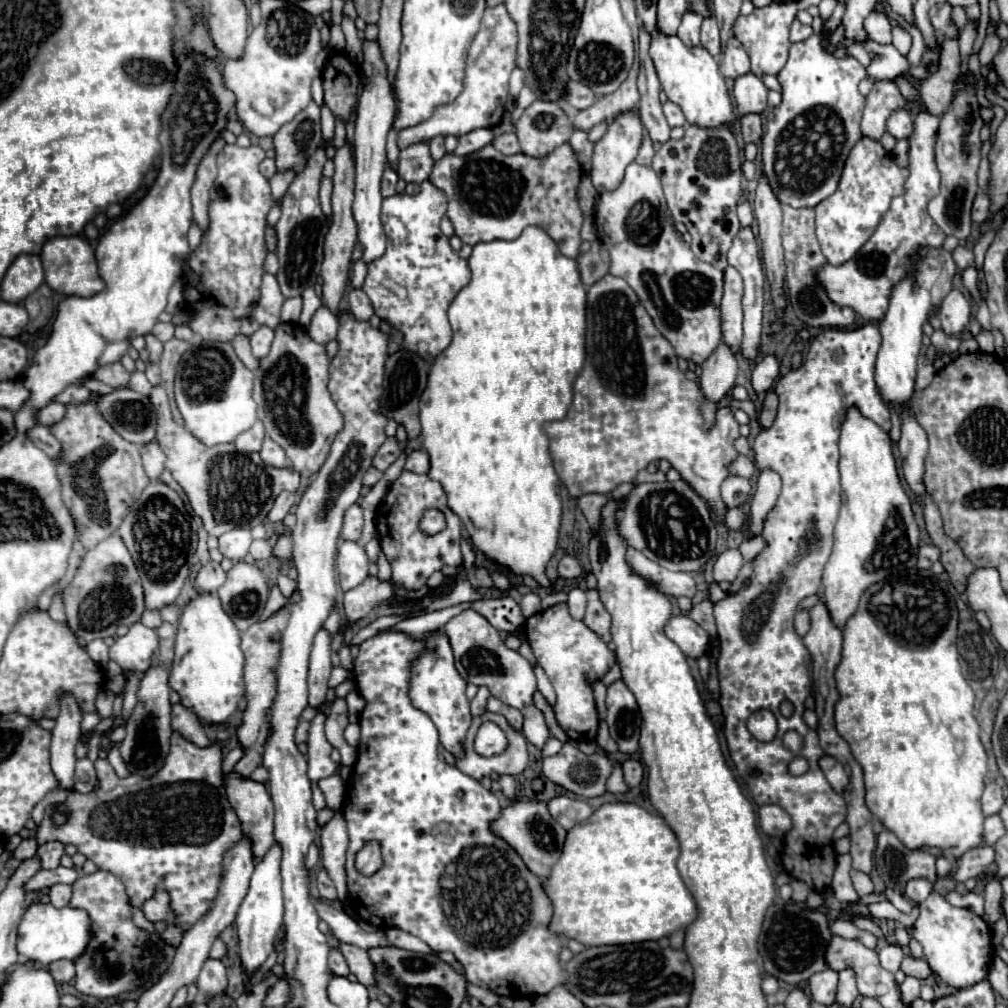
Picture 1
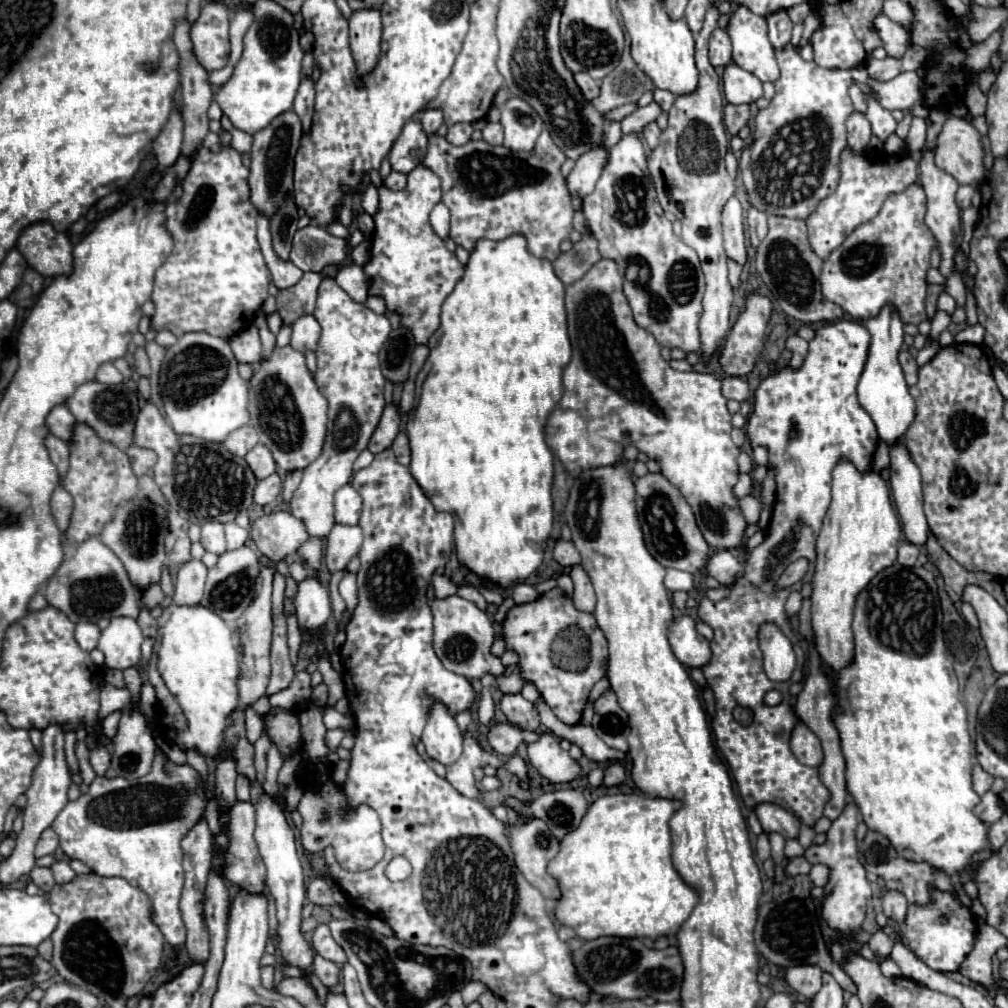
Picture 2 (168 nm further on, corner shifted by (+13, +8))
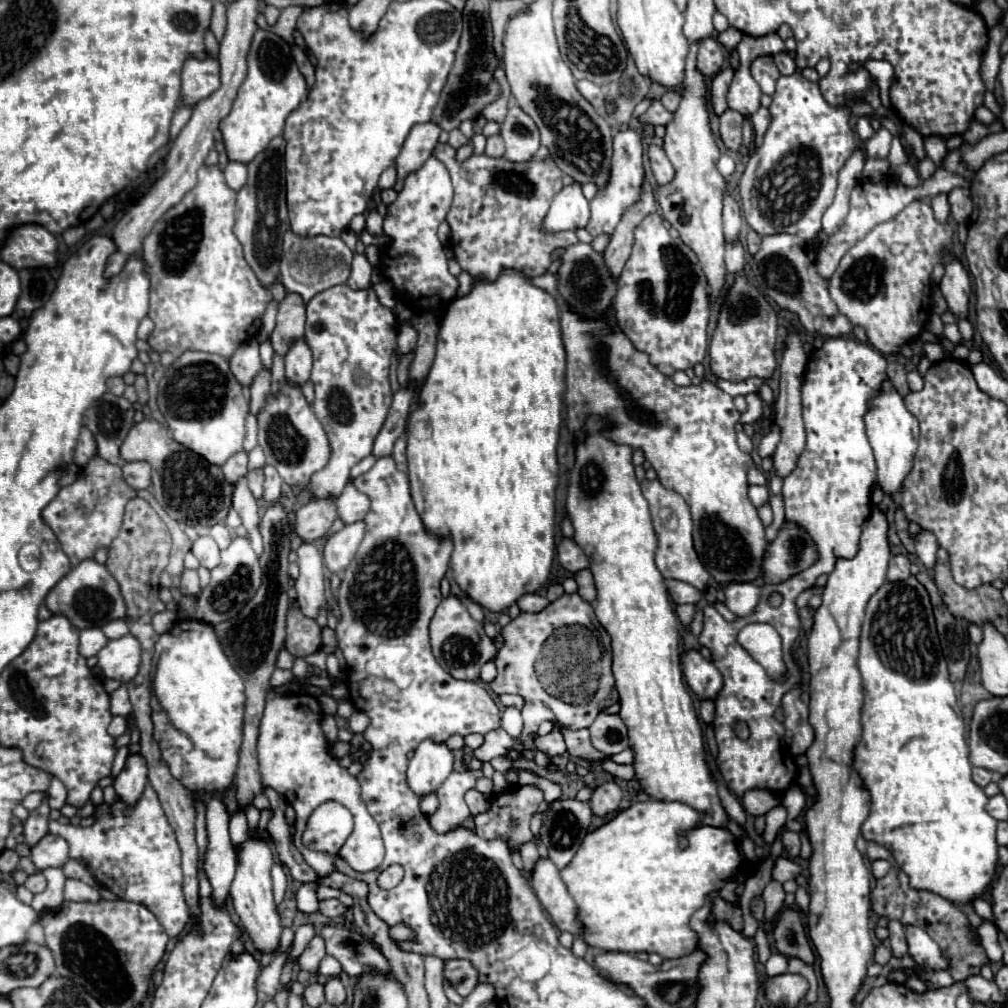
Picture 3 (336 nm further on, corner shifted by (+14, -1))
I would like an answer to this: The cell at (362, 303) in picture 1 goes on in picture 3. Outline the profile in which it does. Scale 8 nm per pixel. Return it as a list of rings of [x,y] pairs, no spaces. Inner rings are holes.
[[[357,255],[353,257],[353,265],[351,265],[351,275],[349,275],[349,281],[347,285],[353,287],[353,289],[365,289],[371,285],[371,265],[367,261],[365,255]]]

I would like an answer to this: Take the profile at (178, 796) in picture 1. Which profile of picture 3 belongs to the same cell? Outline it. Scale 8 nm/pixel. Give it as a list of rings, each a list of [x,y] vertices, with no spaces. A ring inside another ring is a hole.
[[[147,785],[135,805],[127,805],[117,797],[111,805],[101,803],[95,811],[95,821],[87,827],[51,821],[49,833],[59,835],[69,843],[69,857],[85,861],[99,885],[113,891],[119,899],[143,903],[155,913],[171,939],[179,937],[189,923],[189,911],[181,887],[183,875],[179,851],[173,829],[165,819],[165,811],[153,787]]]

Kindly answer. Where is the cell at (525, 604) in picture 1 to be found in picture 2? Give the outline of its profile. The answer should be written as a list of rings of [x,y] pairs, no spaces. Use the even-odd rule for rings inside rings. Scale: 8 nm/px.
[[[516,584],[514,586],[514,592],[512,592],[512,598],[516,604],[524,604],[524,602],[534,602],[540,594],[536,592],[534,586],[530,584]]]

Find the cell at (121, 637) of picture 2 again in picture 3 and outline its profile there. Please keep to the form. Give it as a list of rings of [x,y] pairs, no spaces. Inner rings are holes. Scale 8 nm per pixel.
[[[133,635],[119,639],[109,639],[109,643],[97,653],[99,669],[107,679],[117,679],[121,683],[131,681],[141,665],[141,645]]]

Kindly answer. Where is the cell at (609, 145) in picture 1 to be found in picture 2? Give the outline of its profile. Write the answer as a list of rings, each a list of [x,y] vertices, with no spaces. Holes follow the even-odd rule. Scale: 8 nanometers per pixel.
[[[598,148],[598,150],[588,150],[586,154],[582,154],[582,158],[576,160],[574,170],[566,178],[570,196],[584,198],[586,194],[590,194],[594,190],[600,174],[602,174],[606,158],[608,158],[608,152],[604,148]]]

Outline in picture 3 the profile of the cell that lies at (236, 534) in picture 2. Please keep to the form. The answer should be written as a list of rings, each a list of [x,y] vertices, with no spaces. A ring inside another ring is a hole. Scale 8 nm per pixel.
[[[219,523],[219,525],[213,525],[211,529],[209,529],[209,535],[217,541],[217,545],[221,547],[221,549],[225,549],[225,547],[229,547],[229,543],[233,541],[233,535],[231,535],[231,531],[223,525],[223,523]]]

